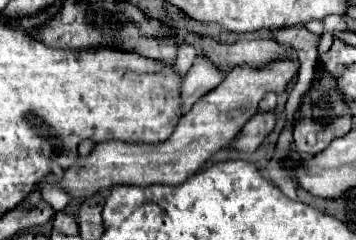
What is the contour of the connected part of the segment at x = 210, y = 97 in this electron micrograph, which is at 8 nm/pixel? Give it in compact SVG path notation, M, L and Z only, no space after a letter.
M284 58L284 62L272 62L264 70L252 70L252 66L236 66L224 78L224 82L208 92L196 102L196 106L180 118L180 124L172 136L160 144L132 144L122 140L112 140L96 144L92 154L84 160L84 168L70 168L64 172L60 186L64 186L74 198L88 198L92 194L104 192L112 186L178 186L188 180L198 168L220 148L226 148L242 126L258 112L260 100L274 92L276 96L284 94L286 86L298 74L298 60Z

